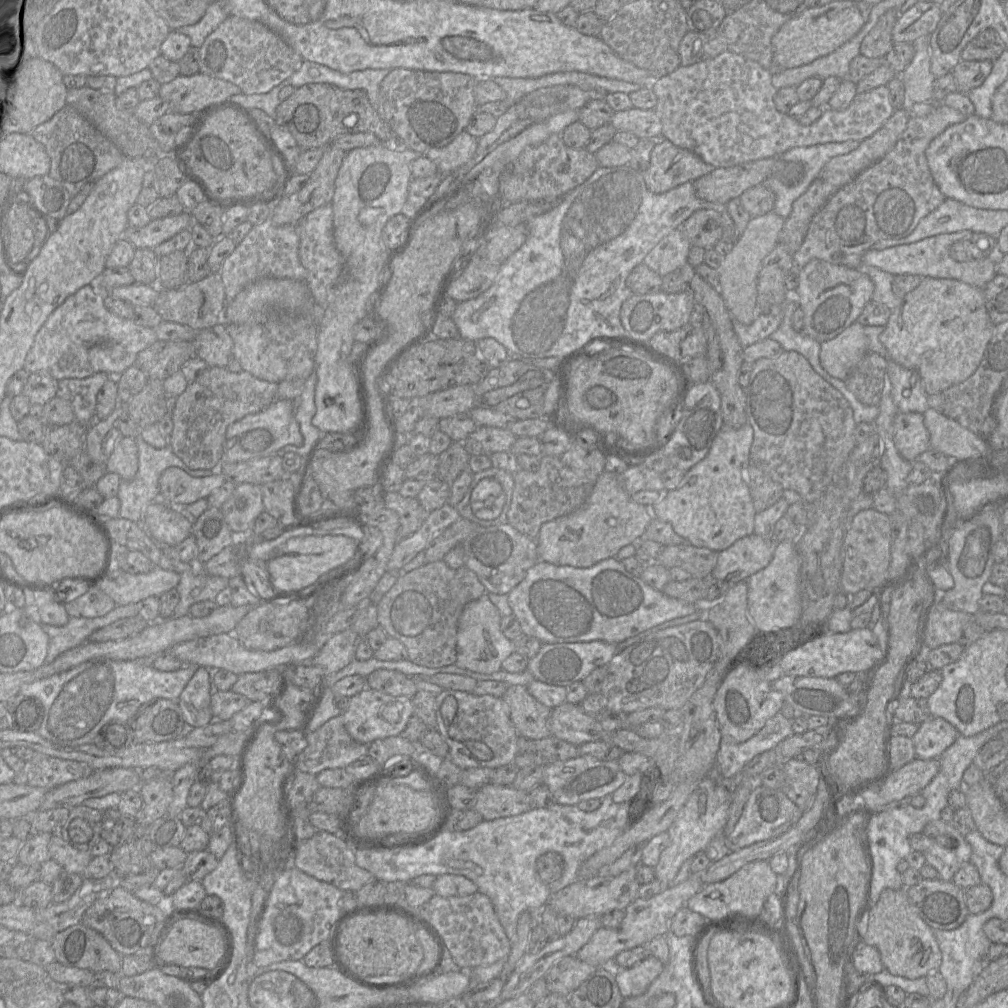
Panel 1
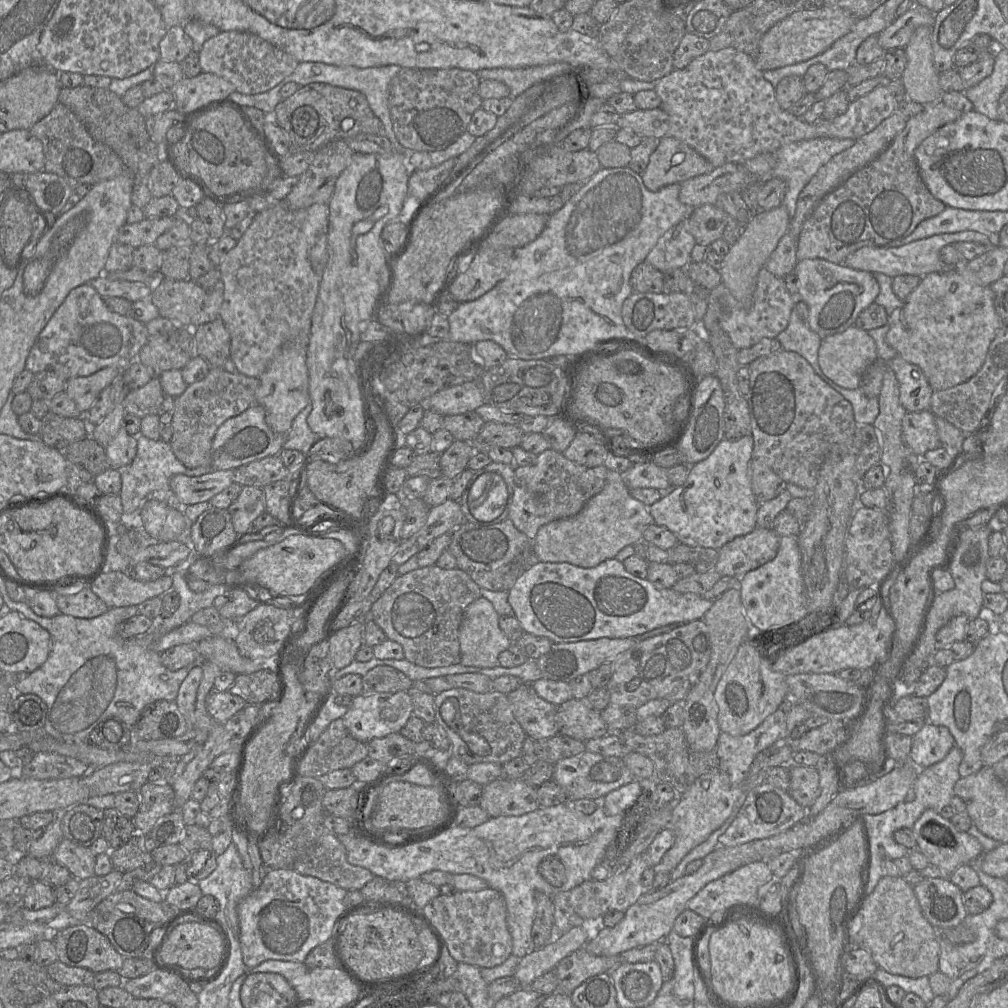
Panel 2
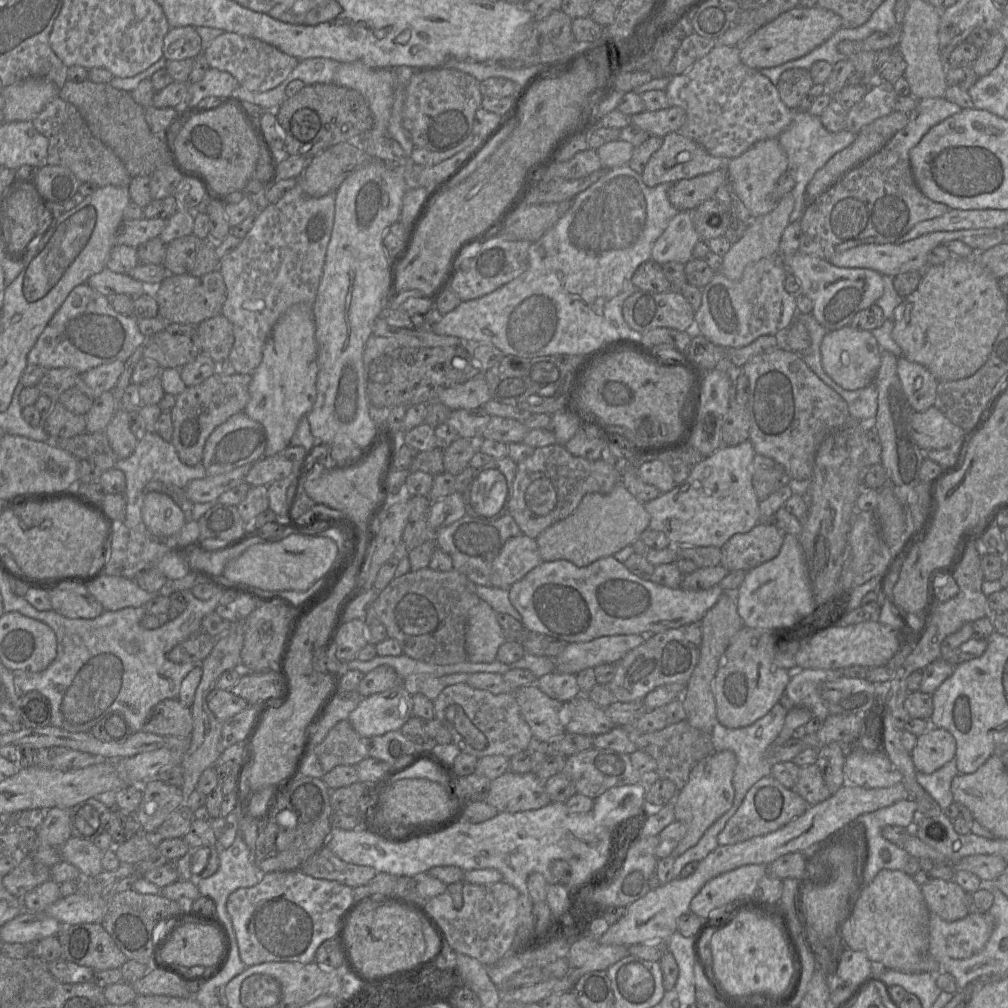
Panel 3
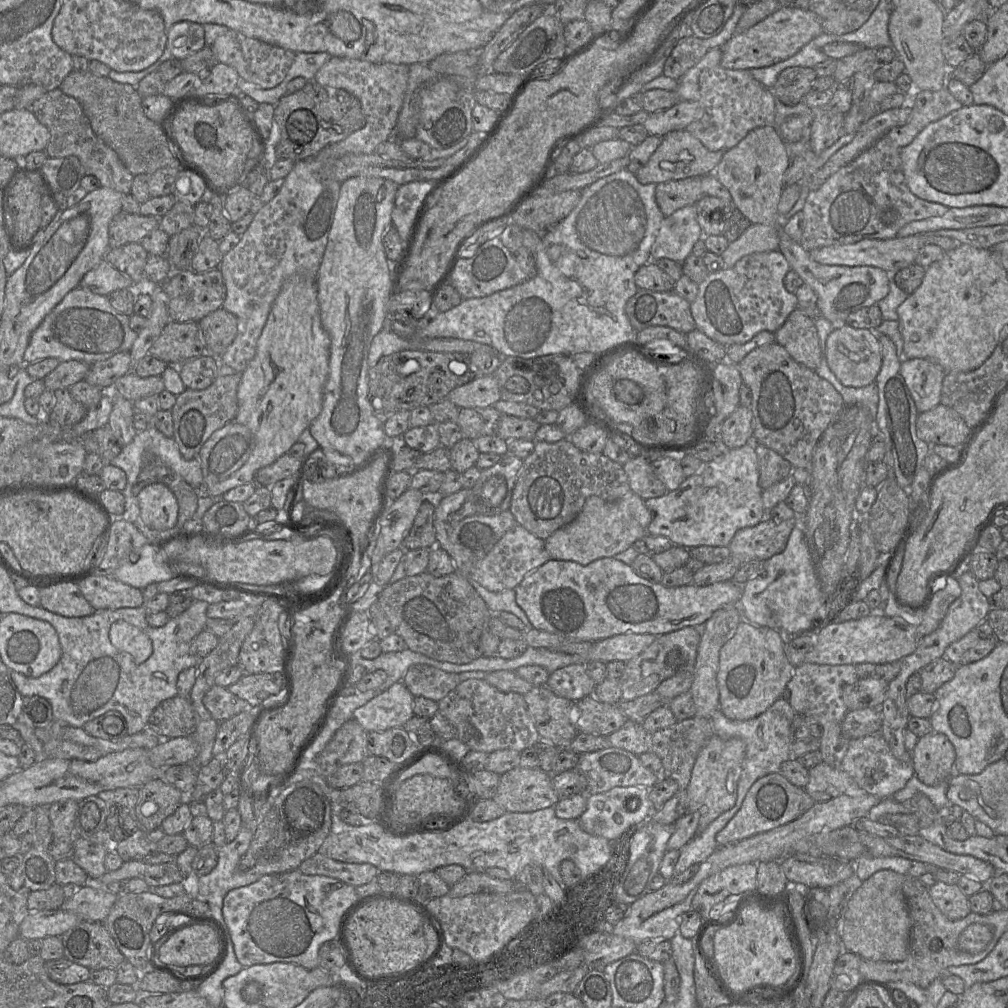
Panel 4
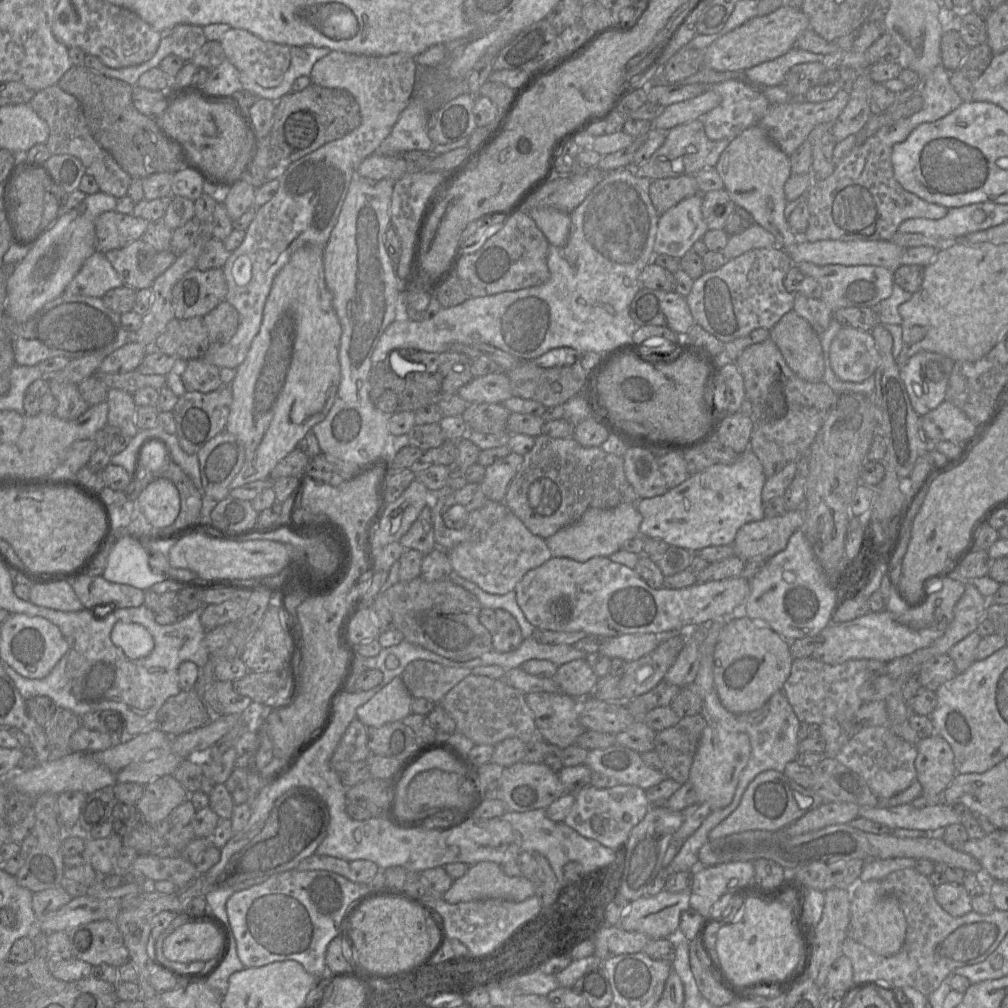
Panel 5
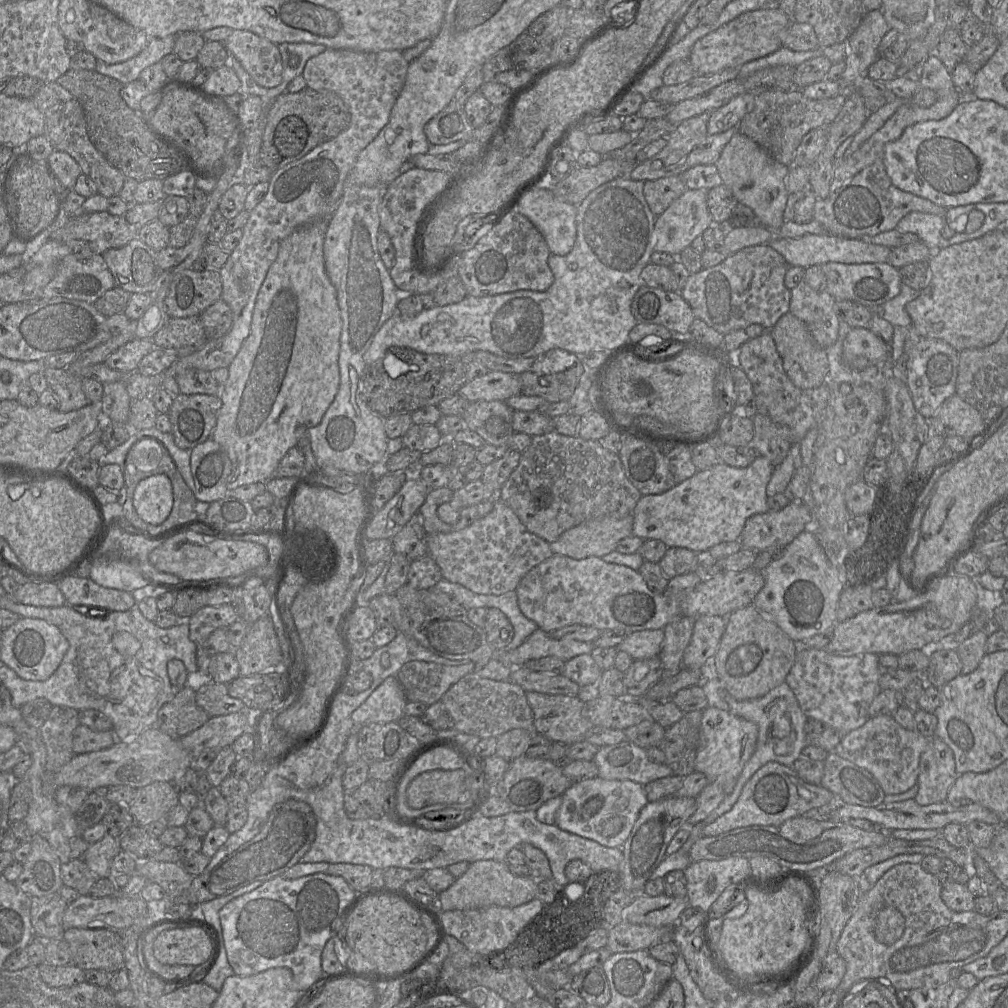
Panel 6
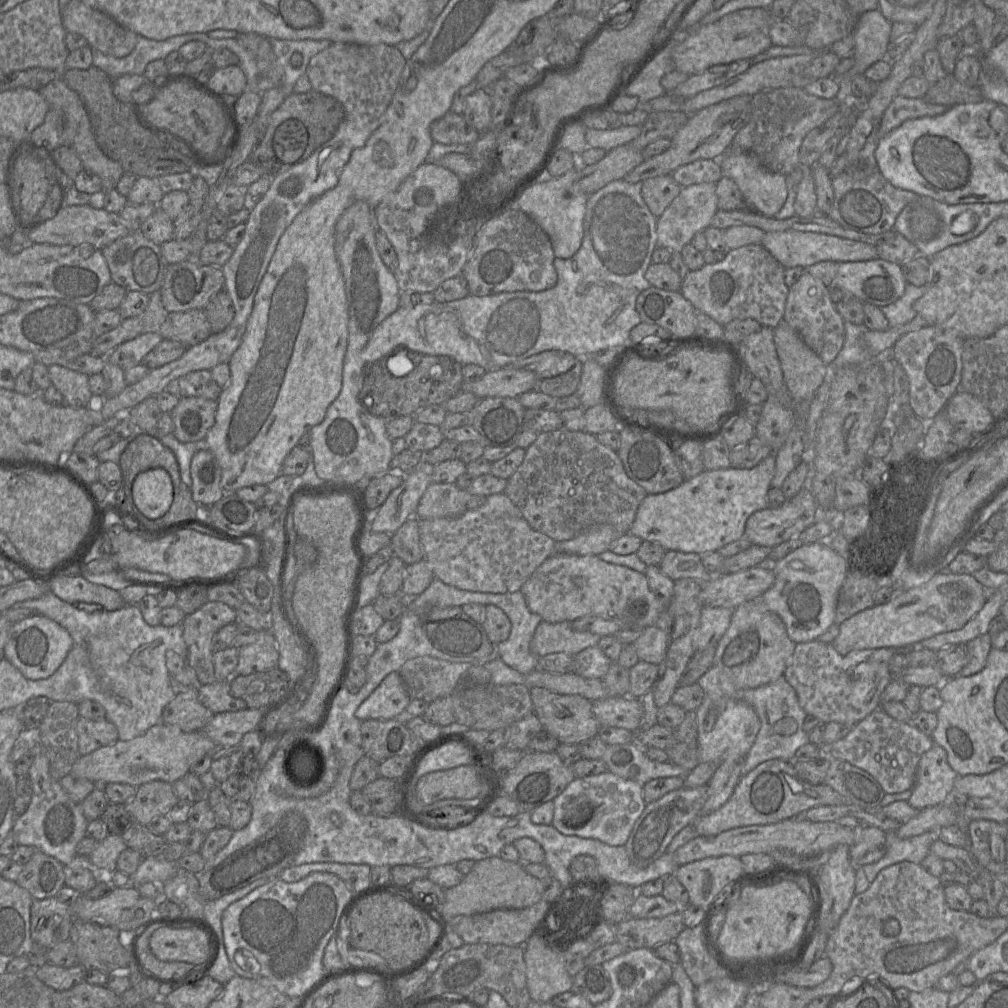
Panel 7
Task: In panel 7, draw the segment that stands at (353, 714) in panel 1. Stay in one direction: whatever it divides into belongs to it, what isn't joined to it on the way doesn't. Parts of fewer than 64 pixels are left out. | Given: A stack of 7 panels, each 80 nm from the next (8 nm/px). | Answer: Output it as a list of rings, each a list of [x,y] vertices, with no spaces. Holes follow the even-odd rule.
[[[399,672],[388,674],[379,686],[360,704],[355,716],[360,720],[390,720],[405,715],[411,697]]]

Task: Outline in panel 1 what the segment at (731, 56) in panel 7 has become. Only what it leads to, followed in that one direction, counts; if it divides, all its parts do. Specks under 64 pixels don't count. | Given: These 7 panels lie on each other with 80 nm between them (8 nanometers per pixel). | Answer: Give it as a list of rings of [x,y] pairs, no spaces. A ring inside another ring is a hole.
[[[832,1],[822,7],[807,8],[773,36],[775,64],[783,69],[796,68],[834,52],[861,30],[869,19],[872,6],[864,1]]]

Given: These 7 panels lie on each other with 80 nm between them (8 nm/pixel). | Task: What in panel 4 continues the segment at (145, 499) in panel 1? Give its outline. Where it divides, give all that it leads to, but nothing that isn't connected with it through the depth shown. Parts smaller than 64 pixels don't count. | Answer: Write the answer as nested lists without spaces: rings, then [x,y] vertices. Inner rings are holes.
[[[152,426],[145,431],[140,431],[133,441],[124,446],[122,451],[109,464],[121,468],[127,476],[127,488],[123,491],[125,497],[125,515],[123,516],[131,523],[137,523],[139,519],[138,498],[132,495],[132,486],[136,483],[142,469],[150,461],[161,461],[181,476],[190,486],[202,491],[204,480],[199,458],[186,460],[180,453],[177,443],[173,438],[167,438],[156,427]]]

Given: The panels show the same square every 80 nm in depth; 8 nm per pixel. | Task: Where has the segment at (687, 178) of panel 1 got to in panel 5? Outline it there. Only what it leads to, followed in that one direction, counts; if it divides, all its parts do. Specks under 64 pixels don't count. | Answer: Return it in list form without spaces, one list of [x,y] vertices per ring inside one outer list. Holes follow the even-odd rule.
[[[696,119],[668,130],[664,143],[645,164],[634,168],[634,174],[636,177],[651,180],[695,175],[704,168],[714,168],[731,142],[732,140],[728,139],[710,140],[705,133],[702,121]]]

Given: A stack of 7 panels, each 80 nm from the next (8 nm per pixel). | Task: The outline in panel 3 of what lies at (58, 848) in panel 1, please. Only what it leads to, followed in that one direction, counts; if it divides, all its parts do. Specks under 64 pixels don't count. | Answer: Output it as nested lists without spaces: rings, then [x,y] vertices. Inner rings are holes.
[[[71,837],[59,850],[62,860],[75,866],[82,878],[94,877],[103,871],[101,860],[104,851],[91,841]]]

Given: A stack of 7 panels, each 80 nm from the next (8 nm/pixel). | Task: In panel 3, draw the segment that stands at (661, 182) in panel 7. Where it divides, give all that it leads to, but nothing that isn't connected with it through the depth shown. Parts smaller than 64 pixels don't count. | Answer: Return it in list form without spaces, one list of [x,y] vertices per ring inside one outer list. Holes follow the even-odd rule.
[[[724,167],[708,174],[699,175],[691,179],[682,179],[675,182],[668,191],[670,203],[678,211],[692,211],[705,200],[713,198],[717,189],[728,184],[728,173]]]

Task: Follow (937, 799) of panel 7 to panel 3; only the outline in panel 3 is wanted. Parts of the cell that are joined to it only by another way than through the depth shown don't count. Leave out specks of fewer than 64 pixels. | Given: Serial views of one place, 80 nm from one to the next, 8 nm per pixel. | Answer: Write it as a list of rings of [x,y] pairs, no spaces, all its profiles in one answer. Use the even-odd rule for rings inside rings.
[[[930,725],[929,729],[918,736],[911,756],[917,771],[934,773],[955,758],[956,740],[947,730]]]

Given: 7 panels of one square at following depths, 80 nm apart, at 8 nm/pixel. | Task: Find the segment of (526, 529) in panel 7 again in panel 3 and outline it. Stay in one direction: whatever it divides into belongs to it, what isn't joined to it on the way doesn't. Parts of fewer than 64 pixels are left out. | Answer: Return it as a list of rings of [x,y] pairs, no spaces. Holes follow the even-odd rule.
[[[524,534],[509,538],[492,563],[492,585],[509,589],[542,562],[536,539]]]

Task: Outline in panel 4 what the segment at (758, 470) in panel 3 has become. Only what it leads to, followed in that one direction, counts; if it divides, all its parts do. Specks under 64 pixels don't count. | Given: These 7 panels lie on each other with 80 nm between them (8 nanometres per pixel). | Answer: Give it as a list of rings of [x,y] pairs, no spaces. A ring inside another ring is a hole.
[[[755,444],[759,465],[759,486],[762,490],[781,482],[793,471],[792,465],[777,452],[761,444]]]

